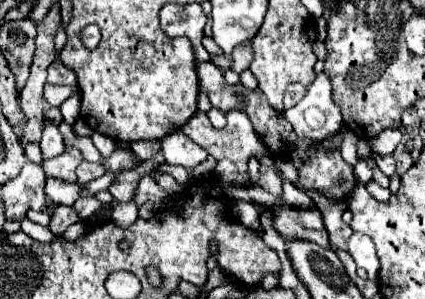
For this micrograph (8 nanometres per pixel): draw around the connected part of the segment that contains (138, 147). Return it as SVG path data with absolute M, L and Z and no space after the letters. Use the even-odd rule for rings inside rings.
M135 142L135 144L131 144L131 148L137 158L149 160L149 158L153 158L153 154L157 154L161 150L161 142L155 142L155 144L153 142Z

